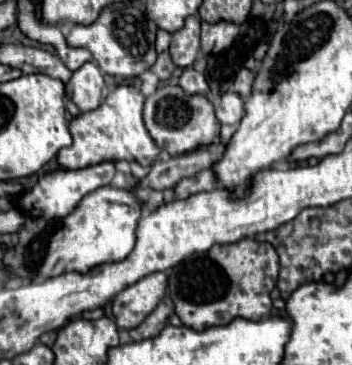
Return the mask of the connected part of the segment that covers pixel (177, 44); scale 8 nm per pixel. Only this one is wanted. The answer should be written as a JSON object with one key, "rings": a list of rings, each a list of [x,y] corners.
{"rings":[[[187,17],[185,21],[185,27],[175,31],[171,35],[171,47],[169,47],[169,53],[171,53],[171,59],[177,67],[191,67],[197,59],[197,53],[199,53],[199,19],[197,17]]]}

